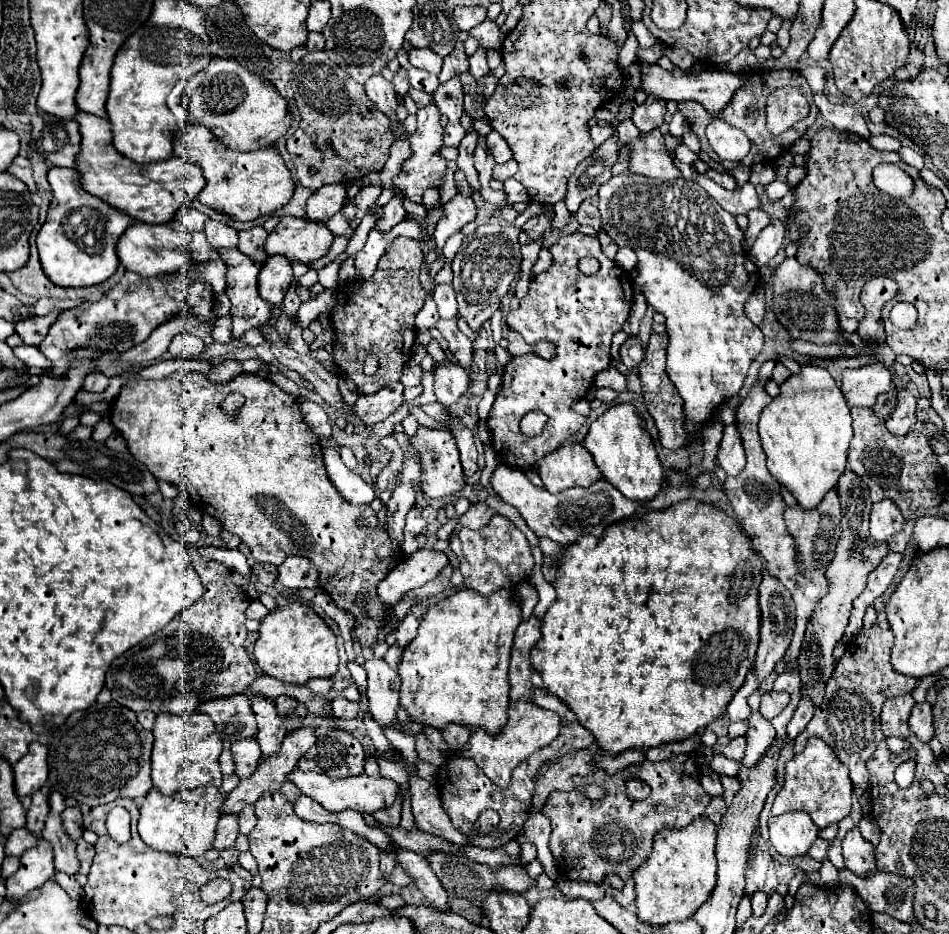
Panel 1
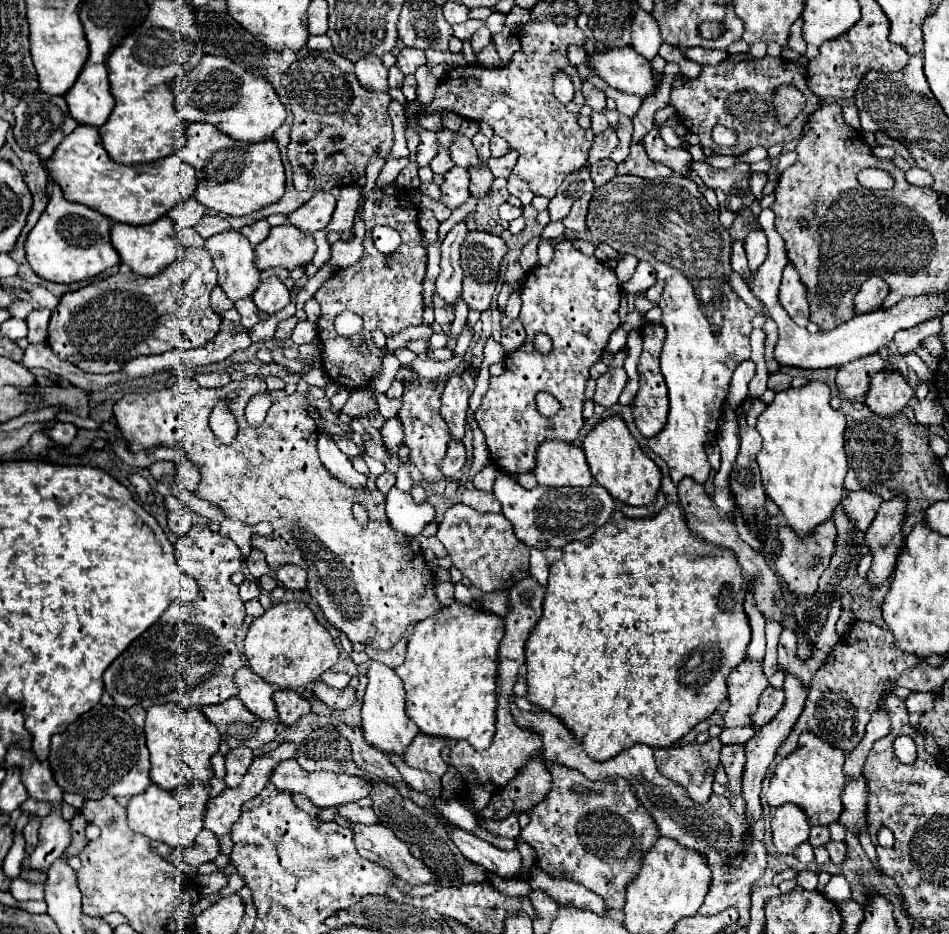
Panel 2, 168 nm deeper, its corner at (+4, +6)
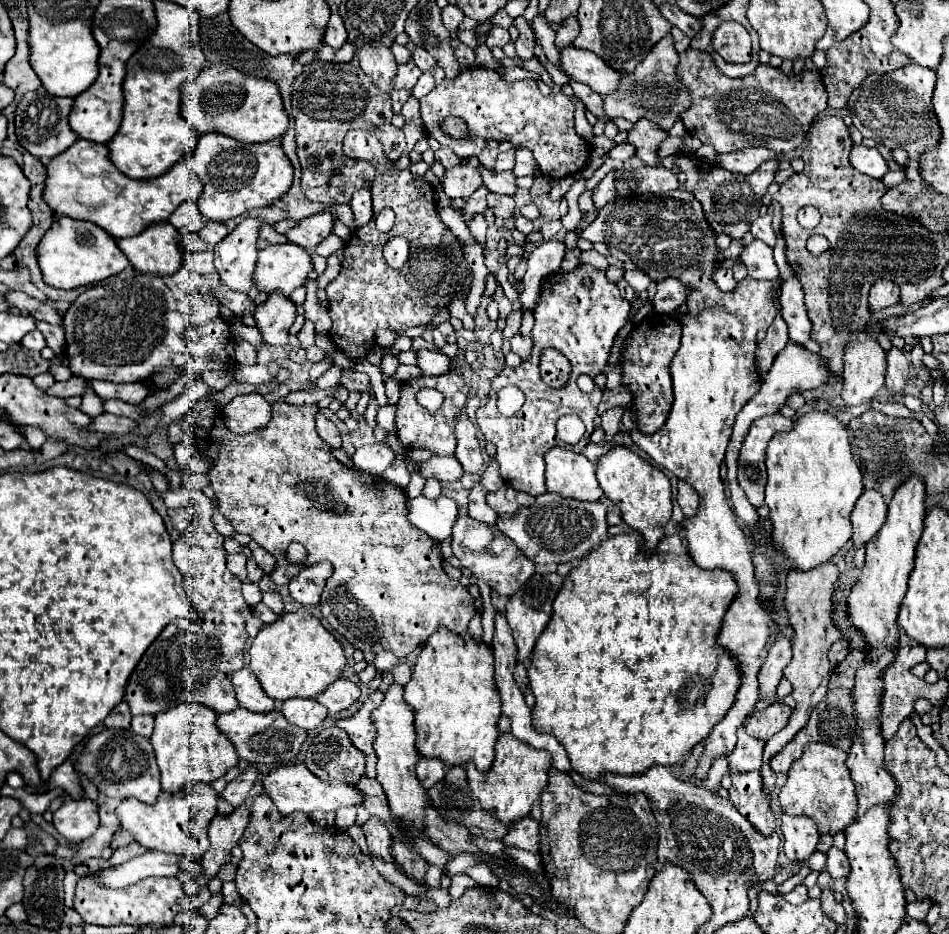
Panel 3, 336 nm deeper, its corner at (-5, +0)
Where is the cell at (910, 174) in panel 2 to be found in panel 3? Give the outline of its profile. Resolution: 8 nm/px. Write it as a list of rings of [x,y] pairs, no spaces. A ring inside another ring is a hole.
[[[896,170],[896,172],[888,172],[884,178],[882,178],[882,182],[886,184],[886,186],[898,186],[898,184],[904,184],[906,182],[906,172],[904,170]]]

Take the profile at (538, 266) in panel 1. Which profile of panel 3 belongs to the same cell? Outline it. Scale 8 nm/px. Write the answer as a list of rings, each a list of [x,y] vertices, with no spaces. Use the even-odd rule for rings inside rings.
[[[592,249],[587,252],[582,252],[580,262],[590,264],[599,270],[606,270],[608,262],[605,256],[599,254],[596,250]]]

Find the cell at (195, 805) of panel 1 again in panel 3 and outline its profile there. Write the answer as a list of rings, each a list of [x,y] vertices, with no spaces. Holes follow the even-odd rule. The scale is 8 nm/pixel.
[[[196,783],[186,786],[176,794],[160,792],[156,804],[142,804],[136,798],[126,798],[116,808],[120,824],[132,832],[138,844],[184,856],[202,856],[208,850],[208,824],[216,816],[218,794],[210,784]]]

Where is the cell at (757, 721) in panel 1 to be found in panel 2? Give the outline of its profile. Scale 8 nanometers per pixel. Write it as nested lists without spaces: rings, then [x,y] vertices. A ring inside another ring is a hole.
[[[745,658],[729,674],[727,686],[729,686],[729,710],[725,712],[725,724],[753,726],[749,718],[753,710],[757,710],[757,700],[761,692],[769,686],[769,680],[763,674],[763,662]]]

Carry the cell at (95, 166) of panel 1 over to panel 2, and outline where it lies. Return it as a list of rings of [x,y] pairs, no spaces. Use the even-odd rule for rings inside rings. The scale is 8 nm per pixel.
[[[77,126],[47,160],[47,170],[49,178],[61,188],[69,202],[89,206],[113,222],[135,226],[167,216],[173,206],[191,198],[197,188],[197,174],[193,166],[181,162],[177,154],[151,164],[123,166],[113,162],[105,152],[95,126]]]

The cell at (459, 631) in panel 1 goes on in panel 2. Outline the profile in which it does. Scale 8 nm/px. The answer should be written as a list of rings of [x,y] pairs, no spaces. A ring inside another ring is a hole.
[[[453,602],[435,616],[415,624],[407,642],[405,662],[395,670],[407,694],[407,716],[419,726],[419,732],[445,740],[467,740],[475,750],[483,752],[491,746],[495,734],[497,710],[497,646],[501,642],[501,618],[483,614],[471,606]]]

